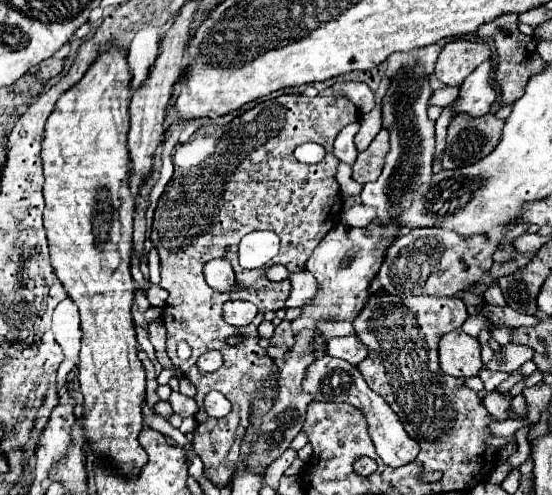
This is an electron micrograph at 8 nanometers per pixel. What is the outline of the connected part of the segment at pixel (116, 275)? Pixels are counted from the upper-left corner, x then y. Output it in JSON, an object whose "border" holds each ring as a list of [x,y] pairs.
{"border":[[[111,42],[99,58],[87,68],[83,78],[71,86],[55,104],[47,124],[41,148],[43,172],[45,172],[45,210],[43,222],[47,230],[51,266],[67,290],[69,298],[79,306],[81,312],[81,362],[77,368],[77,378],[85,398],[83,414],[83,434],[87,438],[89,450],[95,456],[107,456],[113,466],[117,466],[127,476],[137,476],[141,466],[147,462],[145,448],[139,444],[137,436],[143,428],[141,404],[145,400],[145,368],[137,358],[135,324],[131,316],[133,294],[137,290],[129,264],[131,264],[131,232],[133,232],[133,212],[135,200],[127,186],[127,130],[129,114],[127,106],[133,96],[131,72],[127,62],[127,52]]]}

